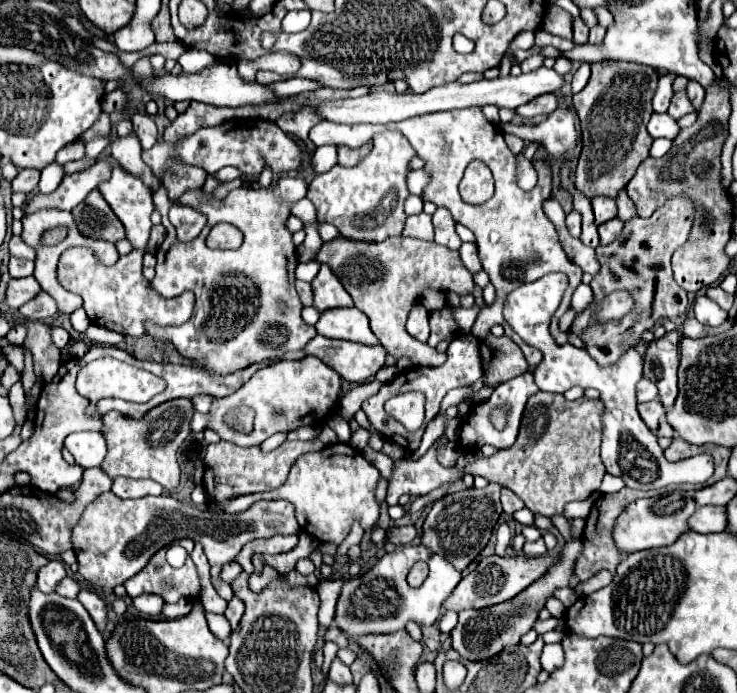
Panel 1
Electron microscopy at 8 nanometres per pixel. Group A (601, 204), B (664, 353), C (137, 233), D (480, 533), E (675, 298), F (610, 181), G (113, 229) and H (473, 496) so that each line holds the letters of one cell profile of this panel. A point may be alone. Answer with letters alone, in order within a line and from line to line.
A
B
C
D H
E
F
G

